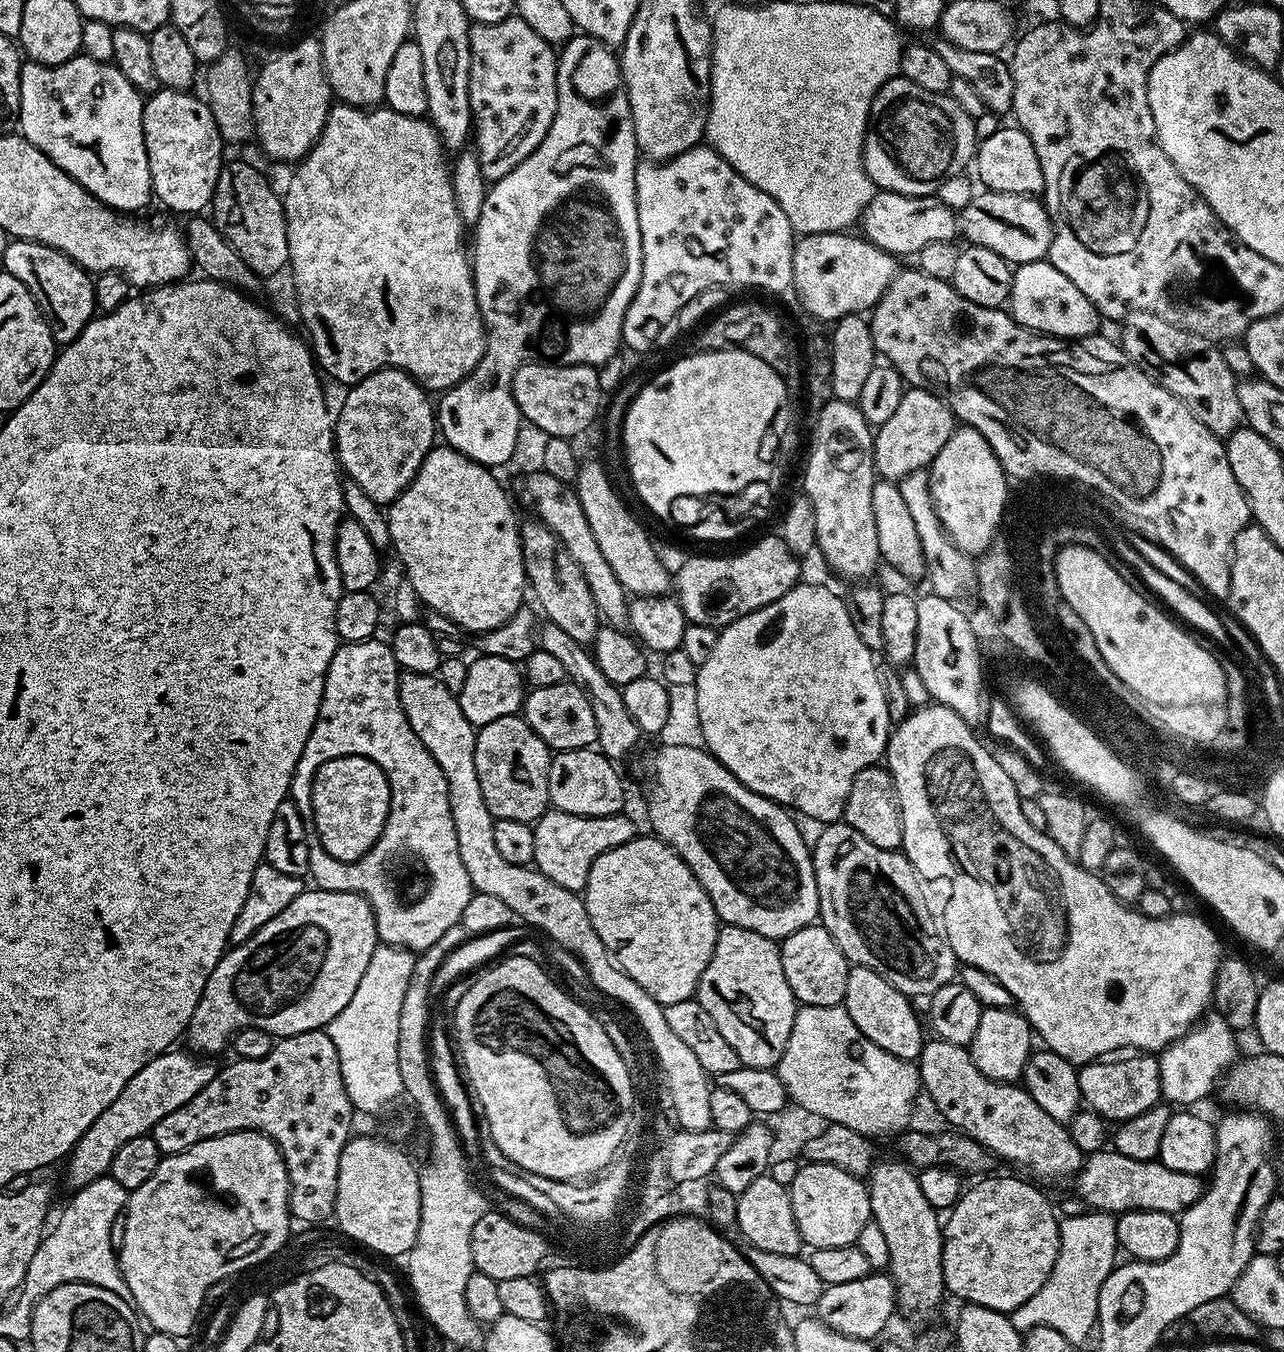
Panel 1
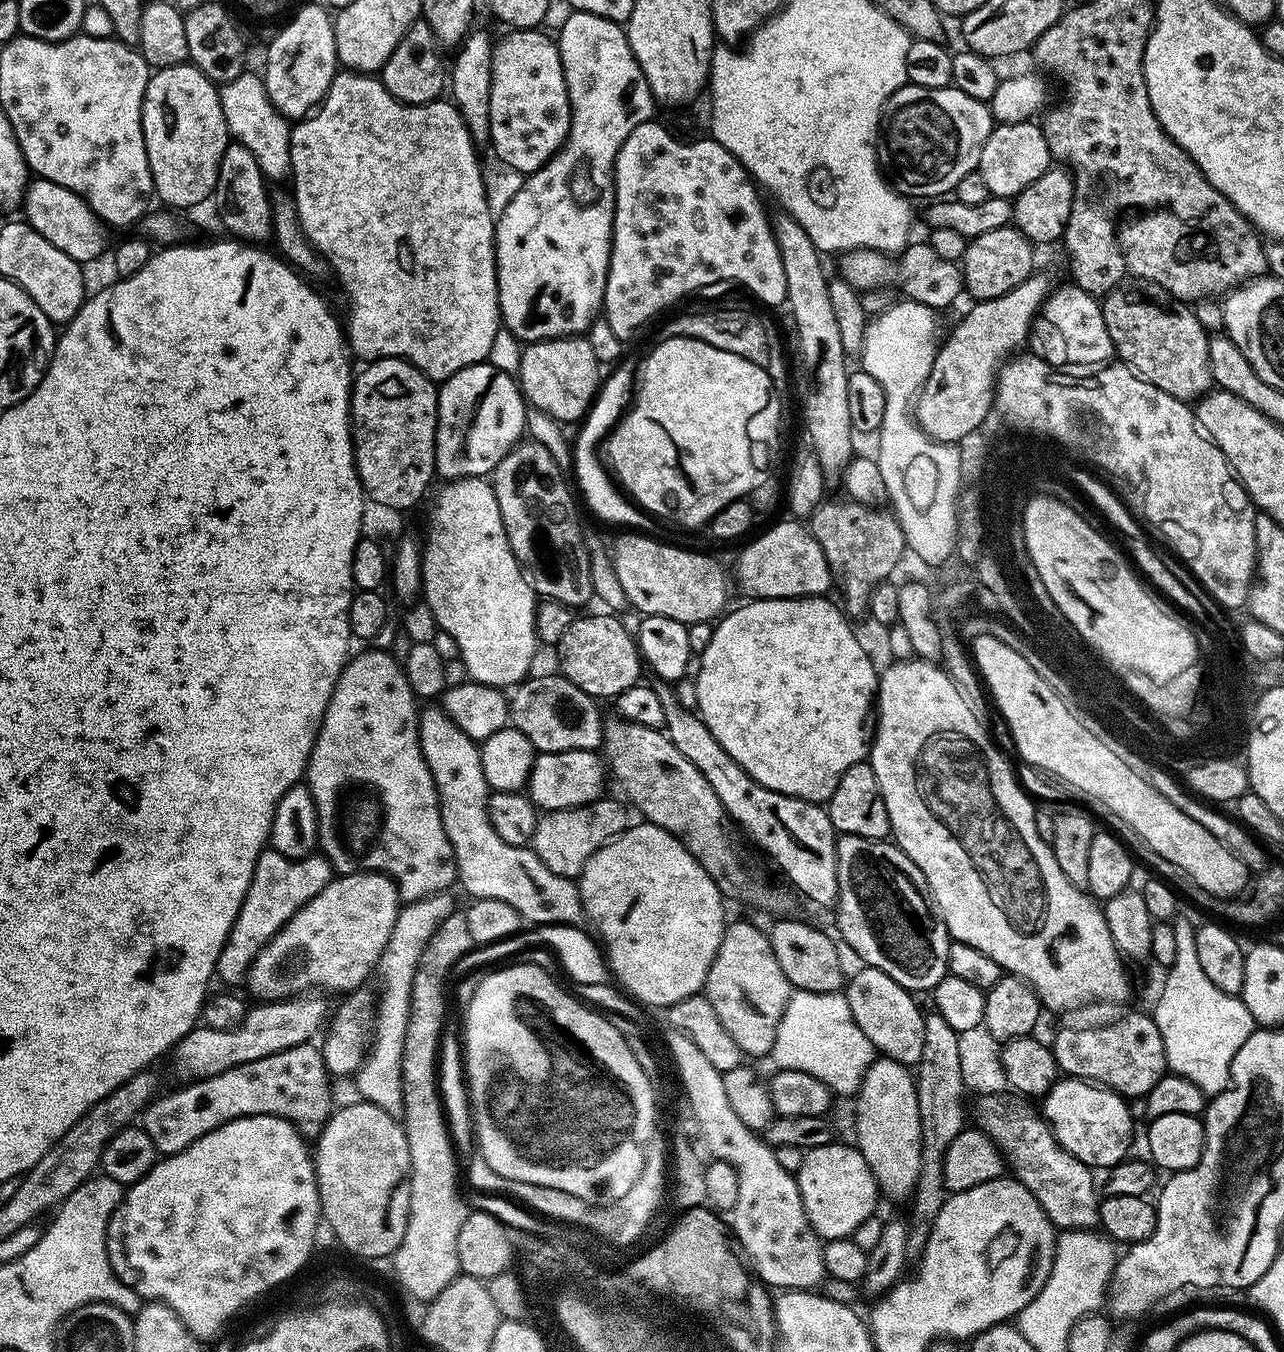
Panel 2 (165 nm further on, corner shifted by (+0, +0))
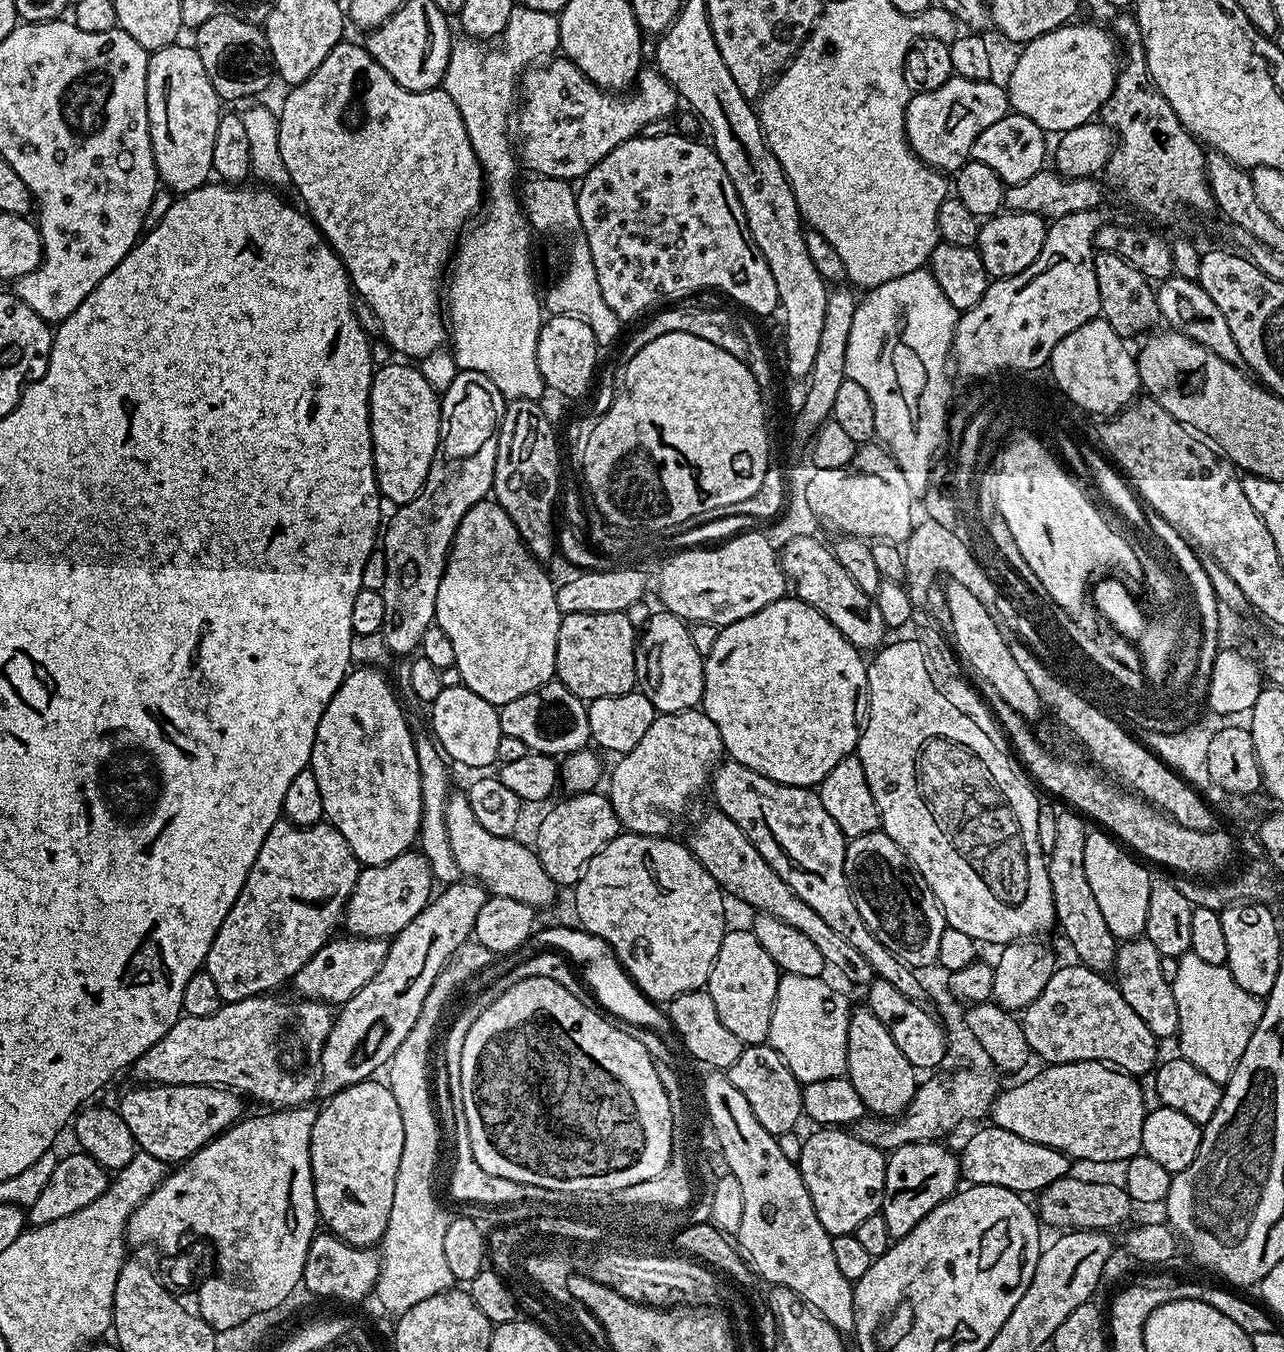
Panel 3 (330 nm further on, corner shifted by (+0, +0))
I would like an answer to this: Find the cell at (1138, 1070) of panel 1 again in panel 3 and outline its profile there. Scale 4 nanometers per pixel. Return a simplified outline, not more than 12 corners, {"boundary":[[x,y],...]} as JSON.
{"boundary":[[1071,962],[1022,1013],[1048,1064],[1144,1078],[1158,1041],[1107,975]]}

